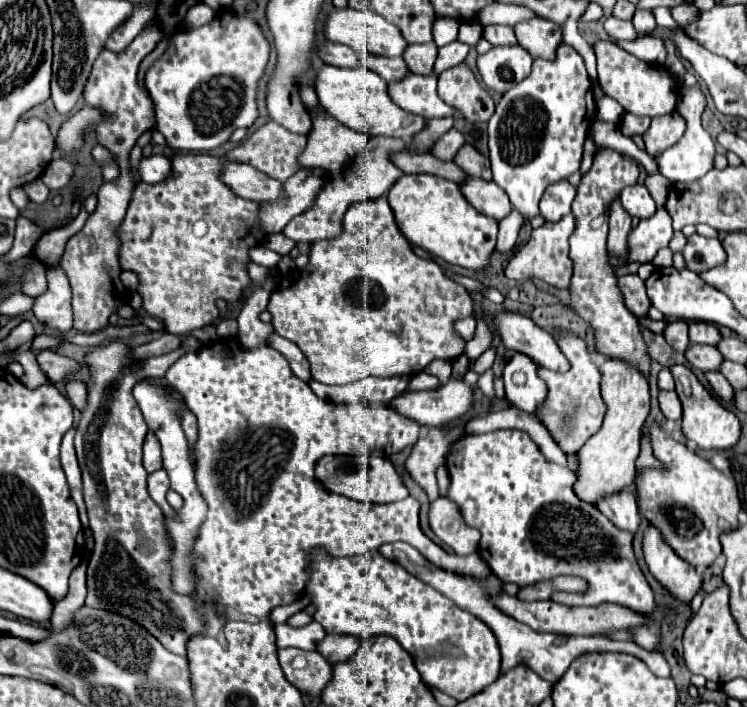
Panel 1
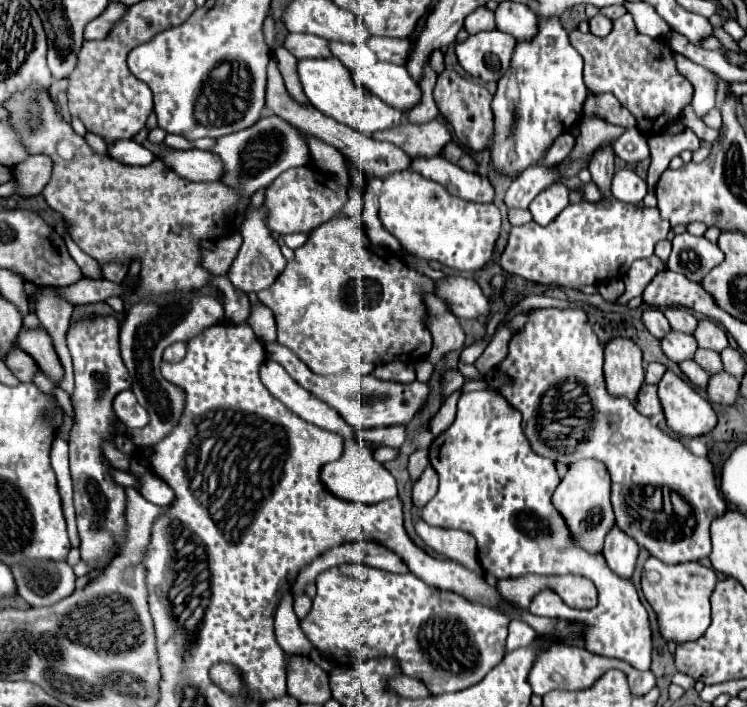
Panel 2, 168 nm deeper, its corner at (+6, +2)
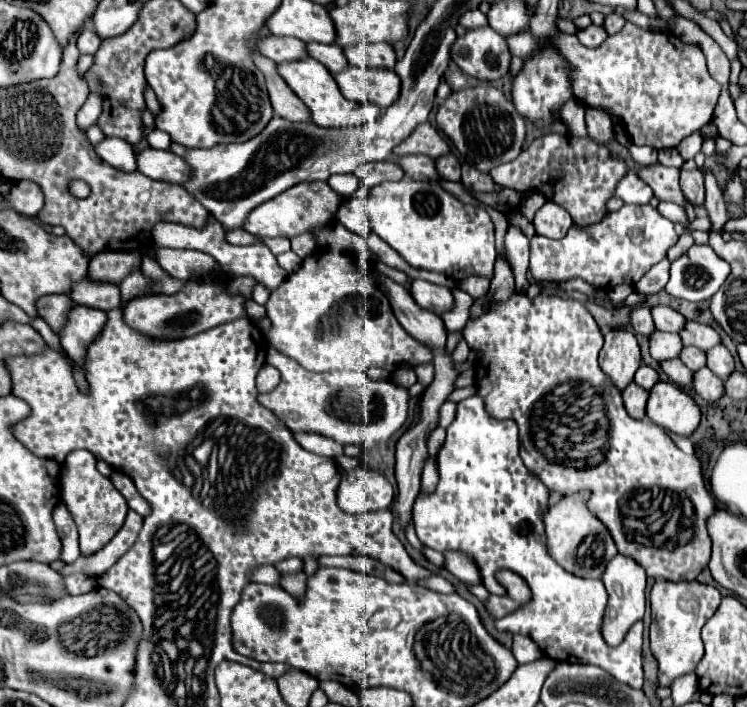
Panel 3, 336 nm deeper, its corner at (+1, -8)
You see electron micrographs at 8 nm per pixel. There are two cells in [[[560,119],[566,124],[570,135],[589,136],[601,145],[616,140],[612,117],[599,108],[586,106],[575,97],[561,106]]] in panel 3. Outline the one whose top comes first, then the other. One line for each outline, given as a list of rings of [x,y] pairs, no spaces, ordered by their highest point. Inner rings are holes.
[[[575,97],[561,106],[560,119],[566,124],[570,135],[588,136],[585,124],[585,108],[586,105],[576,100]]]
[[[586,106],[585,124],[587,135],[597,144],[607,145],[610,141],[616,140],[613,132],[612,117],[606,111]]]

